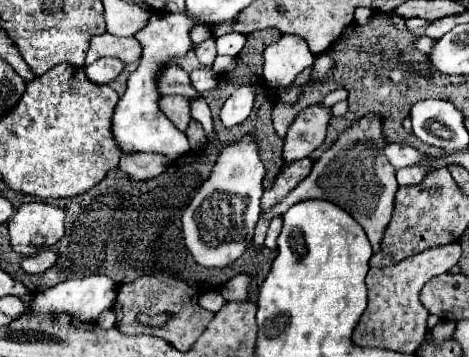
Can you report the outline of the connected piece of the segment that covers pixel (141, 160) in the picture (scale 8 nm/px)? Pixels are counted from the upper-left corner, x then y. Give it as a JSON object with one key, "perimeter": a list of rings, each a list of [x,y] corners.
{"perimeter":[[[127,154],[121,156],[119,168],[135,180],[149,180],[165,170],[165,158],[163,154]]]}

